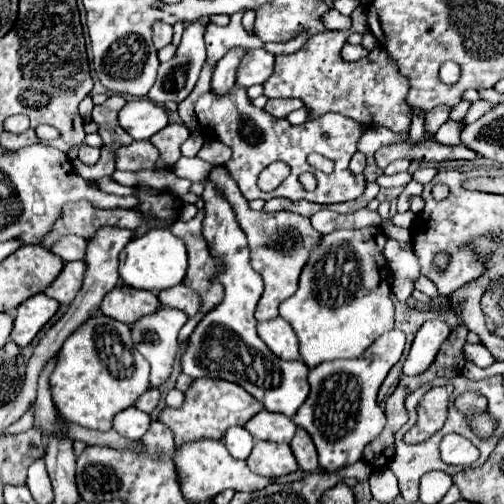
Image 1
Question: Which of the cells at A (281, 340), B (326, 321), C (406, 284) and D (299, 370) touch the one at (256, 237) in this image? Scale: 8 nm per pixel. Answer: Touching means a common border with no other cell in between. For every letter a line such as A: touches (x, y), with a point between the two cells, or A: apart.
A: touches (268, 319)
B: touches (298, 276)
C: apart
D: touches (247, 240)

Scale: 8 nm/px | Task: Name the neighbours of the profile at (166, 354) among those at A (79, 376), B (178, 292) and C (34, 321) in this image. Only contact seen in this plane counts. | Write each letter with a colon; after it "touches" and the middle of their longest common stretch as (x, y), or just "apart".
A: touches (141, 354)
B: touches (177, 309)
C: apart

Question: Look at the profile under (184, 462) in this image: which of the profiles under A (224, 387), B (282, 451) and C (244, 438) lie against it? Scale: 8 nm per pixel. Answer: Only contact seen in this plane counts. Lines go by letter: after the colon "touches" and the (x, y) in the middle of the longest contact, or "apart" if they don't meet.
A: touches (199, 439)
B: touches (257, 473)
C: touches (230, 453)

